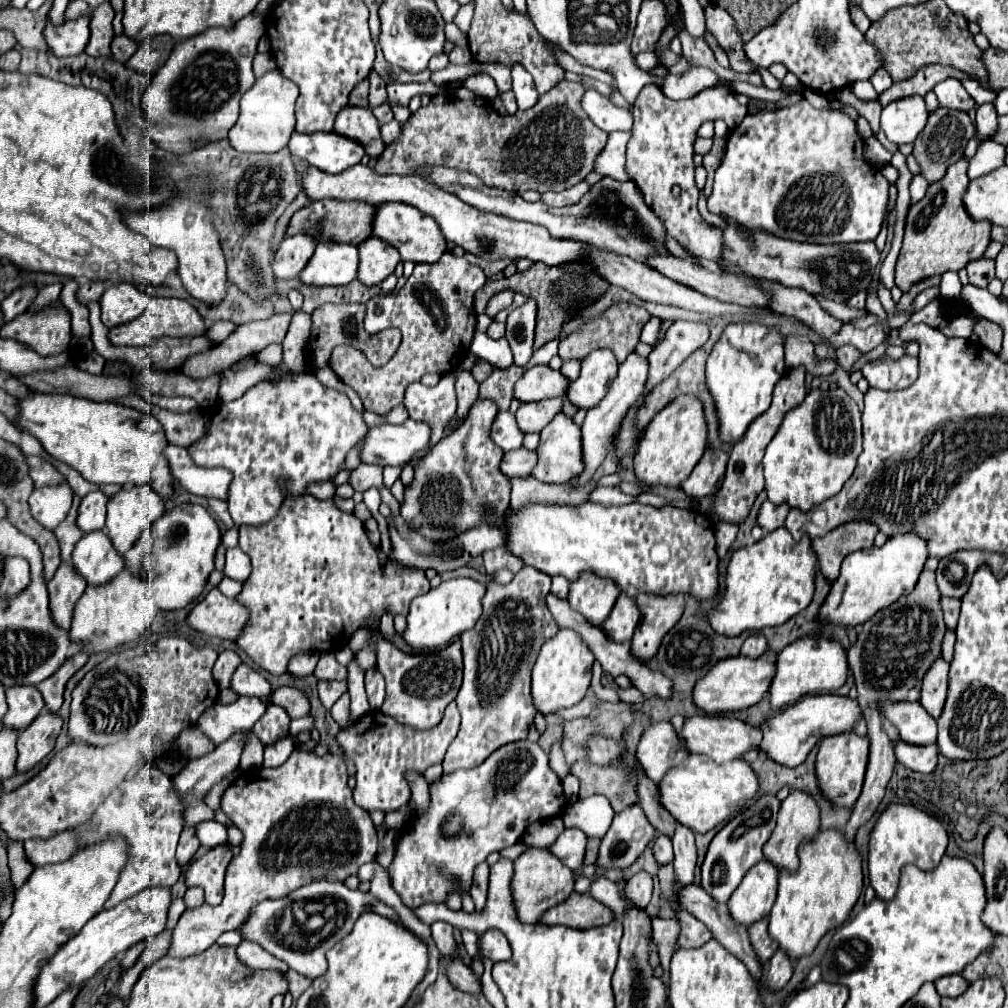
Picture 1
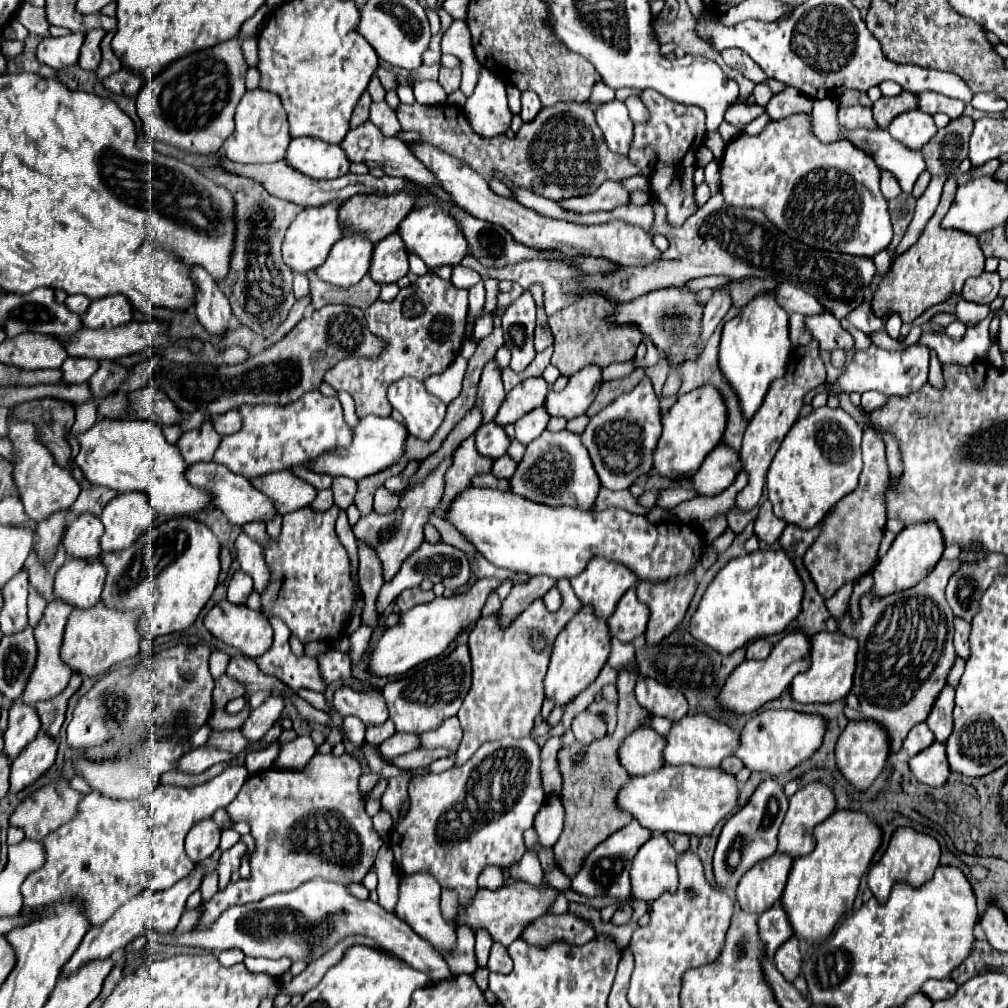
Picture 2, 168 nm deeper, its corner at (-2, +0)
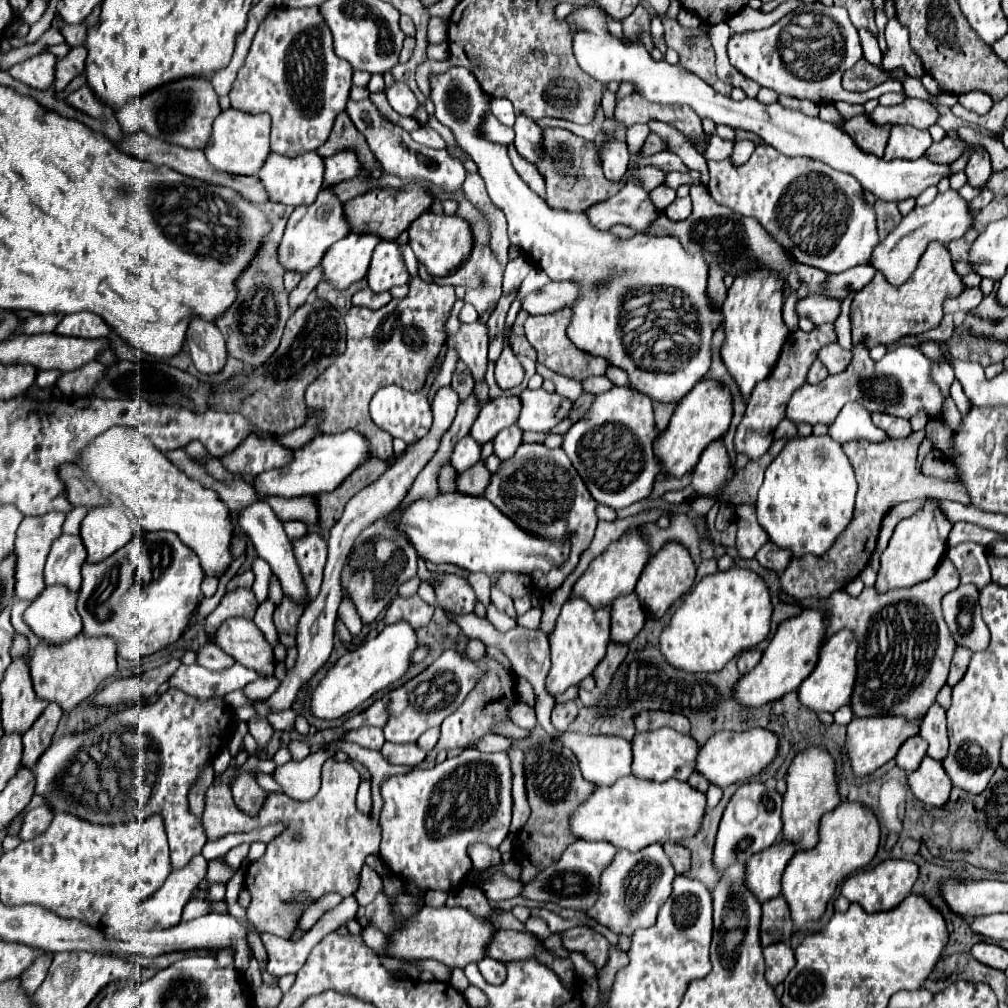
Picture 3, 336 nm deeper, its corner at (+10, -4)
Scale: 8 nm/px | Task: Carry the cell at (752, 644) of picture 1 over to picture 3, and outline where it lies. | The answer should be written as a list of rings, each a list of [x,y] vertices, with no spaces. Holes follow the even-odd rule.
[[[749,649],[749,651],[743,651],[741,655],[739,655],[739,659],[737,659],[737,667],[739,667],[739,673],[743,675],[743,673],[747,673],[747,671],[751,671],[757,663],[759,663],[759,659],[761,659],[761,651],[757,651],[757,649]]]

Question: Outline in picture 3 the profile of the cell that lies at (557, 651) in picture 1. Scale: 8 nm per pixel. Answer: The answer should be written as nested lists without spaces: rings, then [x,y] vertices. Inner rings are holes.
[[[571,597],[563,605],[557,625],[549,635],[551,669],[545,681],[547,693],[555,697],[565,689],[569,689],[571,685],[579,685],[585,677],[589,677],[597,667],[597,663],[605,657],[607,643],[609,643],[609,607],[593,609],[585,599]]]

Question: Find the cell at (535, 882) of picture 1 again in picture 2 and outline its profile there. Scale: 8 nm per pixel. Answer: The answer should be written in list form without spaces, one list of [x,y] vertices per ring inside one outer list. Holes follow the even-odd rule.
[[[517,881],[511,887],[501,887],[497,891],[479,889],[477,897],[473,897],[473,901],[469,905],[465,905],[455,915],[455,925],[457,927],[467,925],[473,933],[477,933],[479,929],[485,929],[485,931],[489,931],[493,941],[509,947],[533,919],[537,919],[537,917],[547,913],[547,909],[555,901],[555,897],[557,897],[555,889],[545,887],[545,885],[541,885],[537,889],[537,887],[533,887],[529,883],[523,883],[523,881]]]

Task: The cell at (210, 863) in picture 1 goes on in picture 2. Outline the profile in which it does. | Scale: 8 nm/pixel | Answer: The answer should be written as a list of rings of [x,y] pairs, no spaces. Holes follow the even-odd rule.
[[[239,841],[239,843],[233,845],[231,849],[223,851],[223,857],[221,857],[219,865],[217,865],[217,871],[219,871],[219,891],[223,891],[223,889],[227,887],[231,873],[239,869],[245,851],[247,851],[247,847],[245,847],[243,841]]]

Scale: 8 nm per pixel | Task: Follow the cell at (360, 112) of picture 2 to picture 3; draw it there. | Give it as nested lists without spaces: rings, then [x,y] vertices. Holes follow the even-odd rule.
[[[343,111],[337,119],[335,119],[335,127],[329,135],[329,139],[325,141],[325,145],[321,145],[317,149],[317,153],[321,157],[329,157],[333,153],[337,153],[339,149],[355,149],[359,153],[359,161],[363,167],[367,167],[369,171],[381,169],[377,165],[377,159],[373,157],[371,149],[365,143],[365,137],[361,137],[361,133],[357,133],[357,127],[353,125],[353,121],[349,121],[347,113]]]

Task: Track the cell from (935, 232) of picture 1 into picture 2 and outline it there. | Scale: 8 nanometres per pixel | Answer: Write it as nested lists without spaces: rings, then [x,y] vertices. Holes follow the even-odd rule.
[[[951,175],[949,181],[945,183],[941,203],[933,219],[927,223],[925,231],[921,233],[919,241],[907,253],[897,257],[891,265],[891,271],[885,275],[885,279],[881,279],[871,299],[871,309],[877,317],[885,319],[897,313],[903,323],[911,323],[929,307],[939,305],[947,301],[951,295],[961,293],[965,279],[979,277],[983,273],[985,257],[981,257],[981,249],[977,249],[977,237],[953,229],[941,229],[941,219],[949,211],[955,191],[957,191],[957,183],[955,183],[955,175]]]

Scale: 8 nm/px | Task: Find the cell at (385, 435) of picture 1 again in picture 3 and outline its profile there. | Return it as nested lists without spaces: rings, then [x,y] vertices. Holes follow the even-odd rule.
[[[347,429],[345,433],[317,435],[313,441],[295,451],[295,459],[289,465],[257,475],[255,489],[259,491],[261,499],[267,495],[299,497],[299,495],[319,495],[335,491],[365,461],[369,461],[369,439],[363,433]]]

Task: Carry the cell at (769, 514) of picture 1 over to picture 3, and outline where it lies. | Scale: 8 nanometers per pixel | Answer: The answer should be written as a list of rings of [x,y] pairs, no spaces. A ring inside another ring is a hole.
[[[741,505],[737,507],[737,551],[741,557],[751,559],[755,553],[769,541],[769,535],[761,525],[757,525],[755,507]]]

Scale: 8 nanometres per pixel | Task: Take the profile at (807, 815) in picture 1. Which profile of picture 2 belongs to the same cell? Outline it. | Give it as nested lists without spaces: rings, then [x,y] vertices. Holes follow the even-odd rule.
[[[809,783],[801,787],[789,801],[789,811],[787,817],[779,829],[779,847],[777,851],[789,853],[791,857],[801,857],[807,855],[815,849],[815,837],[813,837],[813,827],[825,821],[831,813],[835,811],[835,793],[829,785],[825,783]]]

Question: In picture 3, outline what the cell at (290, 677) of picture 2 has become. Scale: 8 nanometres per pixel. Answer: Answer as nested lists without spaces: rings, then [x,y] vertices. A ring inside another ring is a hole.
[[[237,663],[225,671],[209,671],[201,665],[181,665],[169,679],[169,685],[175,689],[185,691],[197,699],[211,699],[223,697],[225,693],[243,689],[247,683],[265,679],[261,673],[253,673],[253,669],[237,667]]]

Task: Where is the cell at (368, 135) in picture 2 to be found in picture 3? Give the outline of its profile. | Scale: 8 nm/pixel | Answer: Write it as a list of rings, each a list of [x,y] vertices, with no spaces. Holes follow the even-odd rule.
[[[341,149],[341,153],[325,159],[325,183],[341,183],[345,179],[353,179],[359,171],[361,163],[357,161],[357,153],[353,153],[353,149]]]

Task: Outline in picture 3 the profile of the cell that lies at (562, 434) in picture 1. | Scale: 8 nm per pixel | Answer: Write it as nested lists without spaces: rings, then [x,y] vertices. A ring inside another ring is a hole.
[[[521,443],[517,453],[511,459],[503,461],[499,471],[493,473],[491,483],[485,489],[485,497],[507,517],[511,517],[519,527],[535,535],[561,539],[567,533],[575,533],[571,555],[563,567],[551,569],[549,573],[531,575],[533,587],[543,591],[545,595],[559,589],[565,577],[575,569],[579,555],[589,547],[597,525],[597,515],[595,515],[597,503],[593,501],[593,497],[589,497],[585,483],[573,469],[565,451],[561,447],[549,449],[543,443]]]

